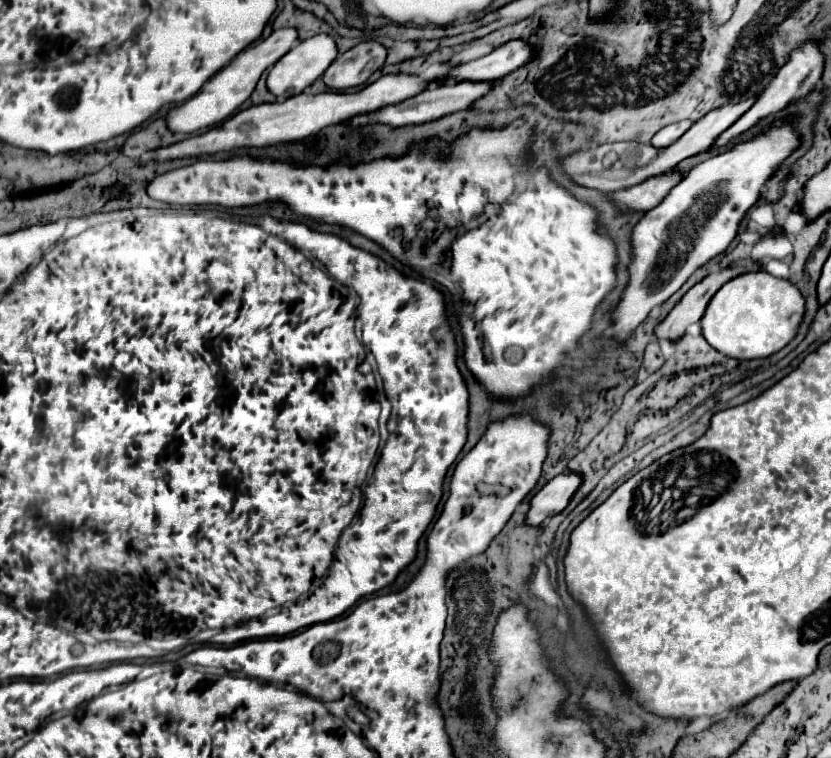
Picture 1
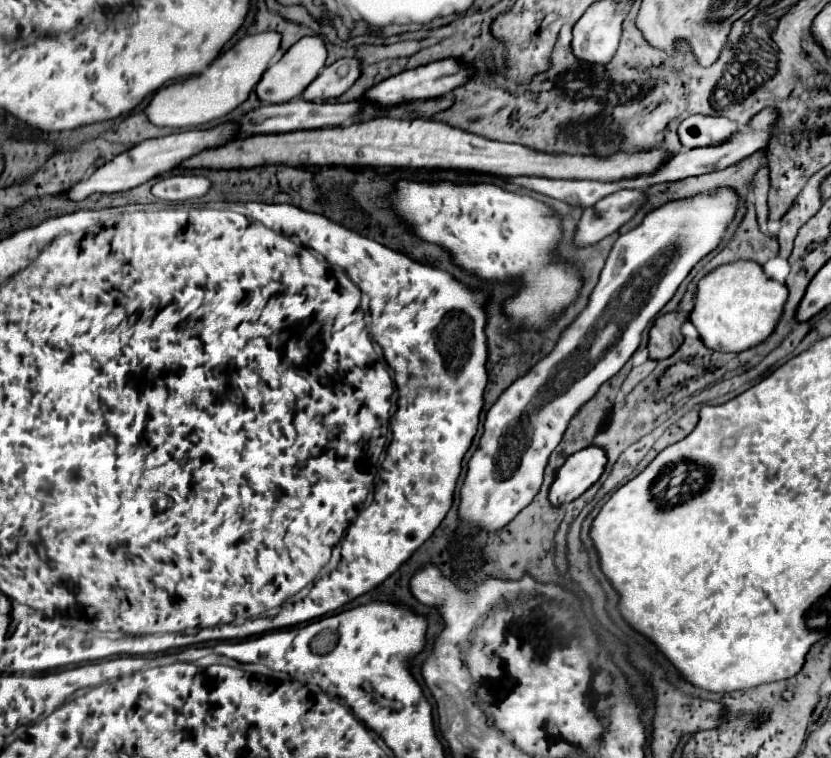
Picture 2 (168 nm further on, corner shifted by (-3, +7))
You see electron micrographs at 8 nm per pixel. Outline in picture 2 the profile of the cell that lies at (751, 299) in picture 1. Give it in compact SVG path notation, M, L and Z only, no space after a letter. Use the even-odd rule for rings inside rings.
M733 261L719 265L697 283L695 305L689 321L699 331L703 345L713 351L745 351L771 335L783 303L787 301L787 287L767 279L761 265L755 261Z

